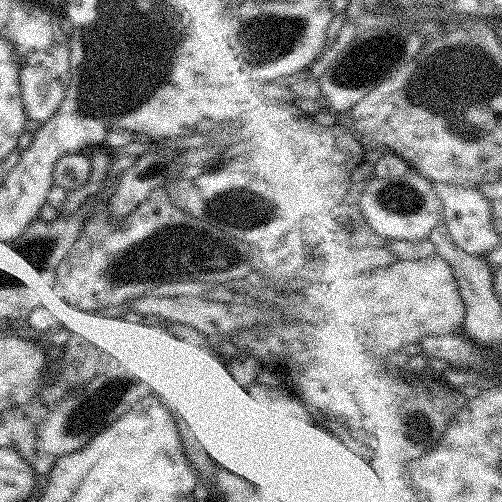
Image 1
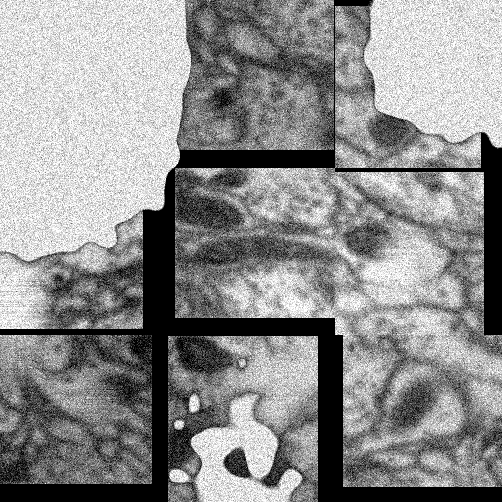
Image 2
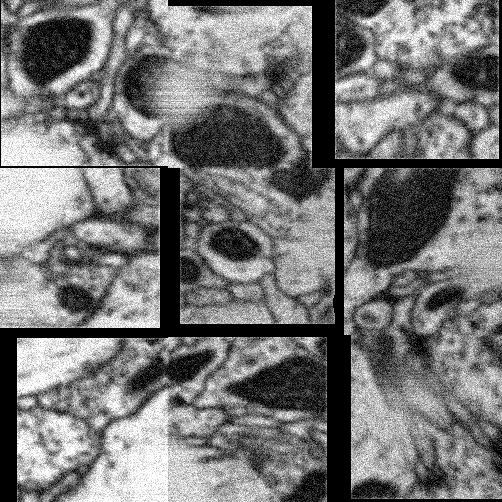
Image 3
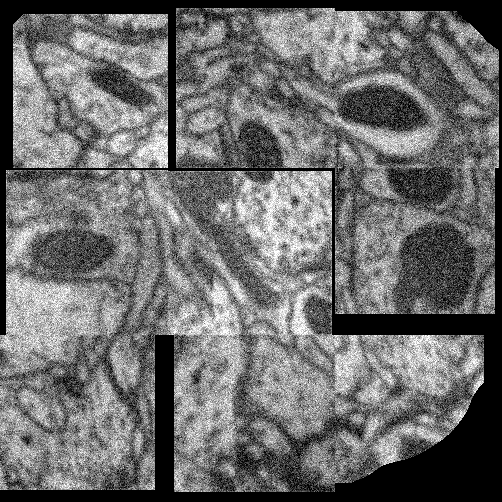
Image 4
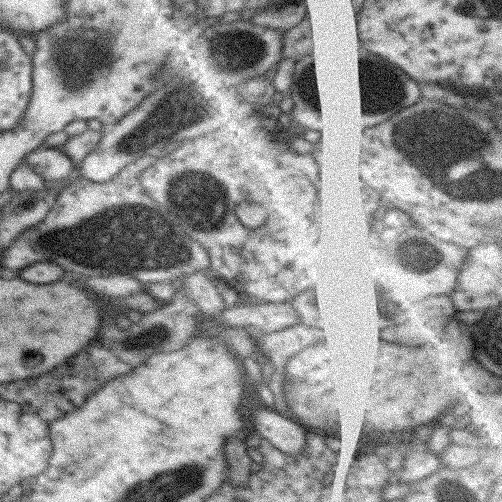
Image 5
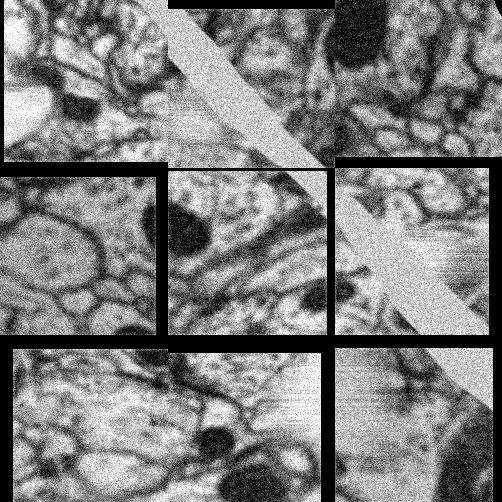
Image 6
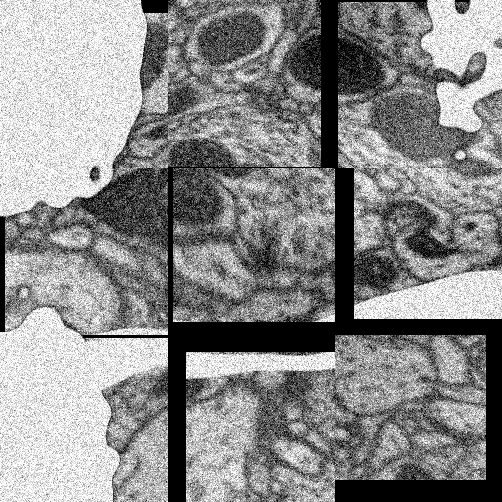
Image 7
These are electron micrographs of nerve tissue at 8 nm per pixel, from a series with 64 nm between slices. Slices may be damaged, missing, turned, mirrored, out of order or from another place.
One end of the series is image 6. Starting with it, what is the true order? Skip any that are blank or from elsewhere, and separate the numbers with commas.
6, 2, 4, 1, 3, 7, 5

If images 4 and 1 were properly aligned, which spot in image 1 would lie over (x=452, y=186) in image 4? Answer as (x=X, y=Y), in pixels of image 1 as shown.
(x=393, y=42)

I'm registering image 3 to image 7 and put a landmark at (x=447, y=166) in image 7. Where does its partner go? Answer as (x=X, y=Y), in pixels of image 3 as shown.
(x=291, y=170)

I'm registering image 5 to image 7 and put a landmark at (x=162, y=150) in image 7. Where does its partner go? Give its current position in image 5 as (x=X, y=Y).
(x=117, y=175)

